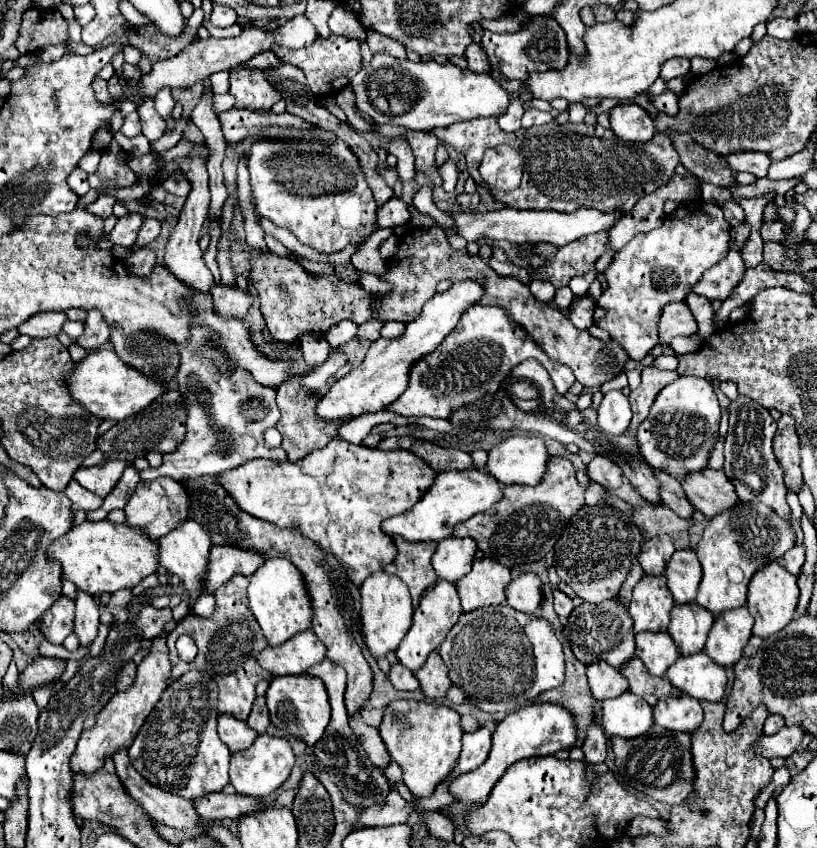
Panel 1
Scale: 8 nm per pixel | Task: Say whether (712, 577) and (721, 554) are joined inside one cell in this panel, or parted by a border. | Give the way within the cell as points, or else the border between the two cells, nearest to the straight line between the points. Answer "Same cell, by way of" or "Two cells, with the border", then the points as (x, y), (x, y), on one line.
Same cell, by way of (721, 567)

